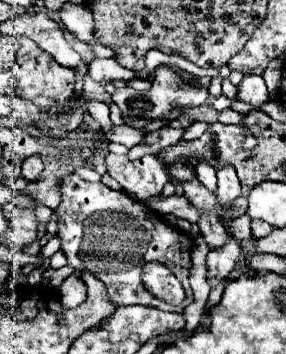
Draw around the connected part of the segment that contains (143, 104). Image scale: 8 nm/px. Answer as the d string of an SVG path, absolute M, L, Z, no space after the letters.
M160 65L160 67L156 67L154 83L152 83L152 89L150 89L148 93L128 95L128 87L120 87L120 89L114 91L112 101L120 107L122 117L124 117L124 123L140 129L144 123L148 123L150 119L162 117L162 115L168 113L170 109L176 109L176 107L178 107L178 109L184 109L184 107L204 105L204 103L208 101L208 97L210 97L208 87L210 87L210 79L208 79L208 77L200 77L200 83L194 85L194 83L188 83L186 79L182 79L180 73L176 73L174 69L170 69L168 65Z

